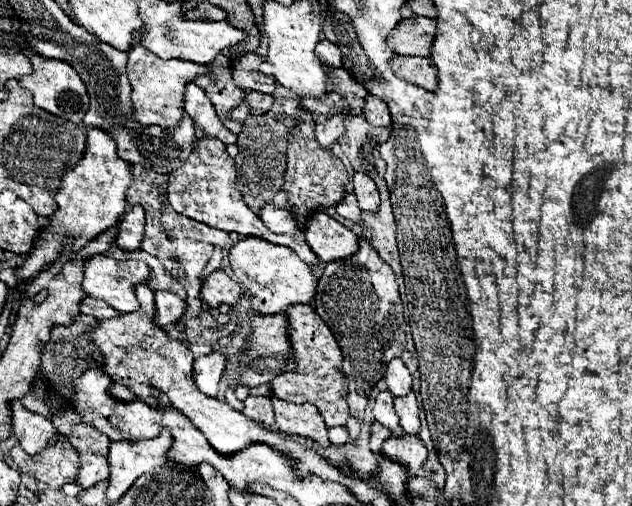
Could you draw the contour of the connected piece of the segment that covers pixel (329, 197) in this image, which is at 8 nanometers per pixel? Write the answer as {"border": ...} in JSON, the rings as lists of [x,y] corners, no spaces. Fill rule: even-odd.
{"border":[[[303,112],[297,132],[293,132],[293,138],[289,140],[287,172],[285,172],[285,184],[283,184],[283,190],[287,192],[291,202],[291,212],[307,218],[315,214],[321,206],[335,206],[343,198],[345,184],[349,182],[343,162],[337,156],[333,156],[329,150],[319,146],[313,128],[315,128],[313,118],[309,116],[309,112]]]}

